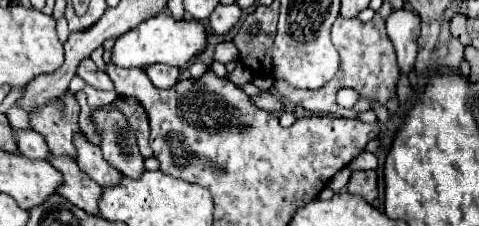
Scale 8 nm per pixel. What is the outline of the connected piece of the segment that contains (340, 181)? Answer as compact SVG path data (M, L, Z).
M344 166L340 172L336 172L336 176L332 178L332 182L328 184L334 192L340 192L340 188L344 188L348 184L348 178L350 178L352 170L348 170L348 166Z

